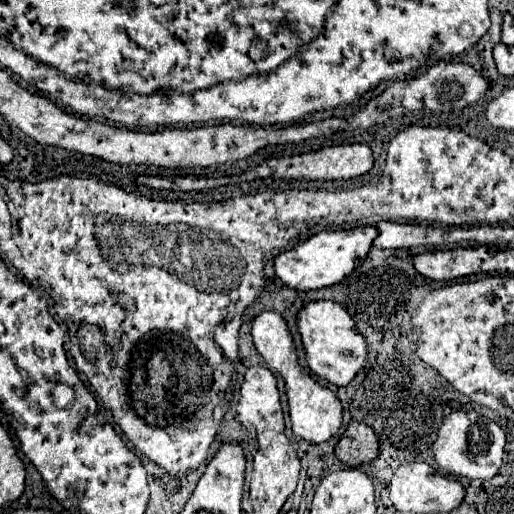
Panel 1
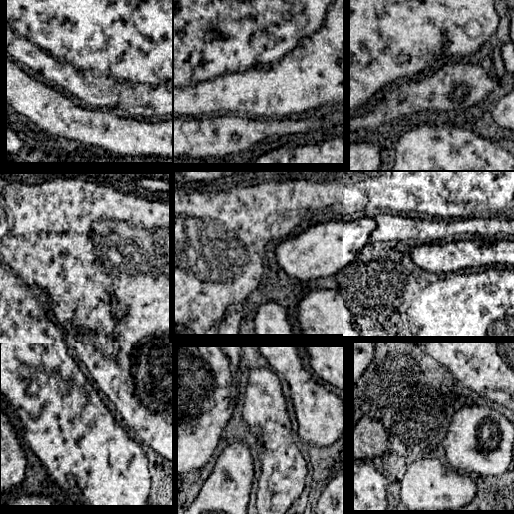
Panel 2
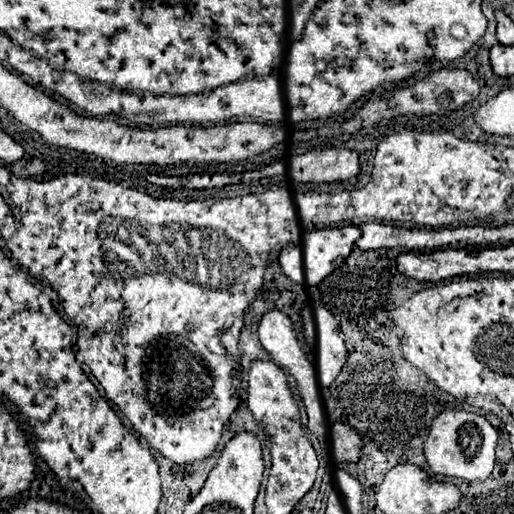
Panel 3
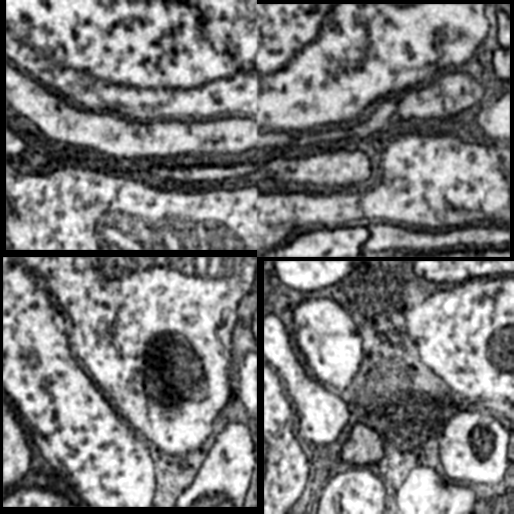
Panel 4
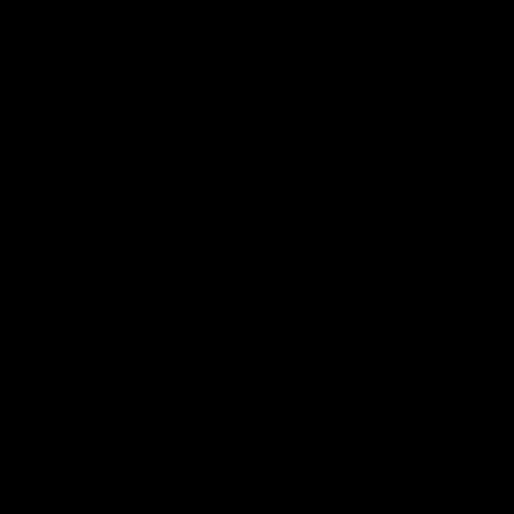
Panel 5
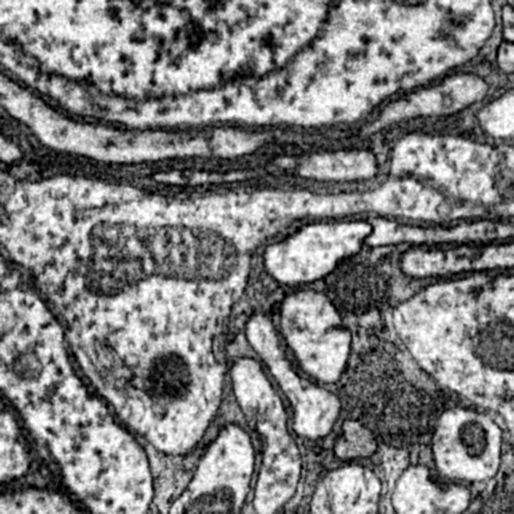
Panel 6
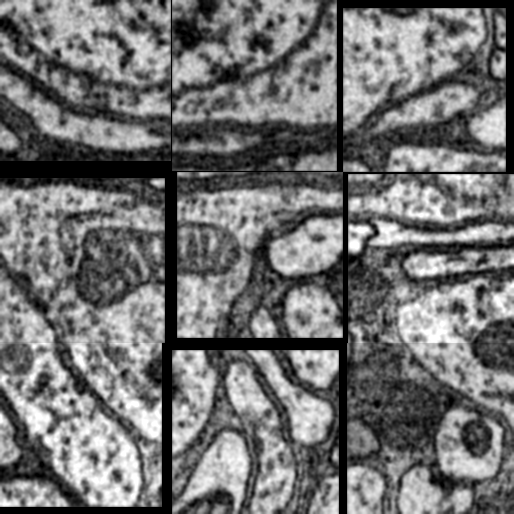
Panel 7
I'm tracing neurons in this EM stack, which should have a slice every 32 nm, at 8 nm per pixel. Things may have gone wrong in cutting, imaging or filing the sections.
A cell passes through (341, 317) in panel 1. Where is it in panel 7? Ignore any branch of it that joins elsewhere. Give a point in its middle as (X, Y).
(313, 319)

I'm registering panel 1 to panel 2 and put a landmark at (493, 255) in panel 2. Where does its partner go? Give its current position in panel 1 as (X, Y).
(494, 262)

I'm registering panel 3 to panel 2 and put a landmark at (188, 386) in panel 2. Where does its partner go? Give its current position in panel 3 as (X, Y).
(189, 381)

